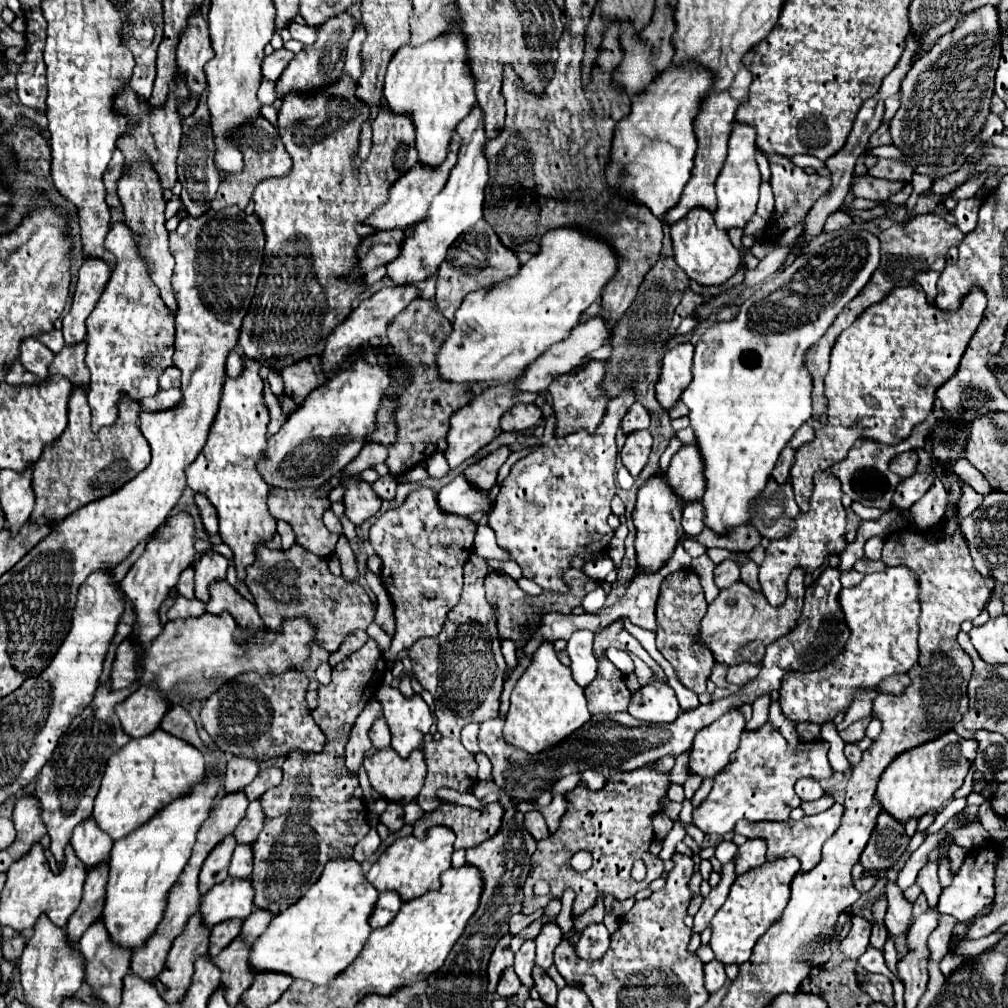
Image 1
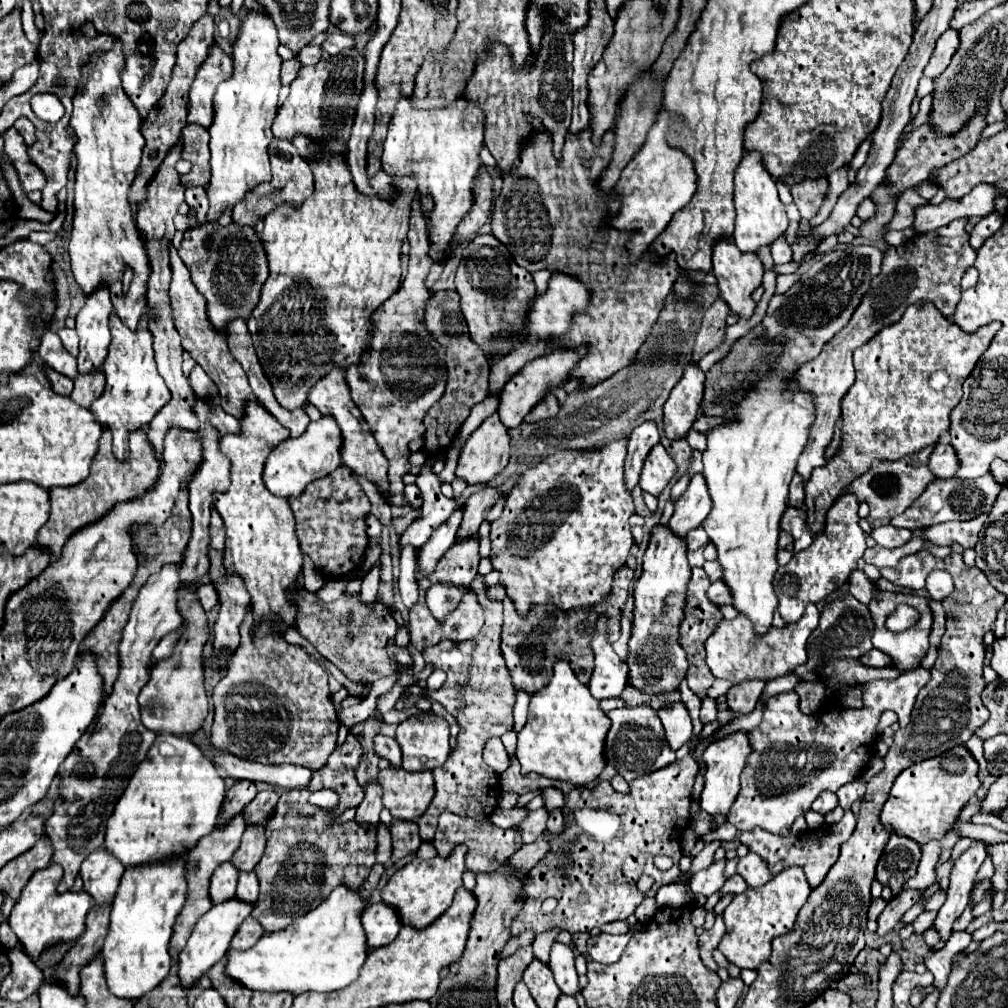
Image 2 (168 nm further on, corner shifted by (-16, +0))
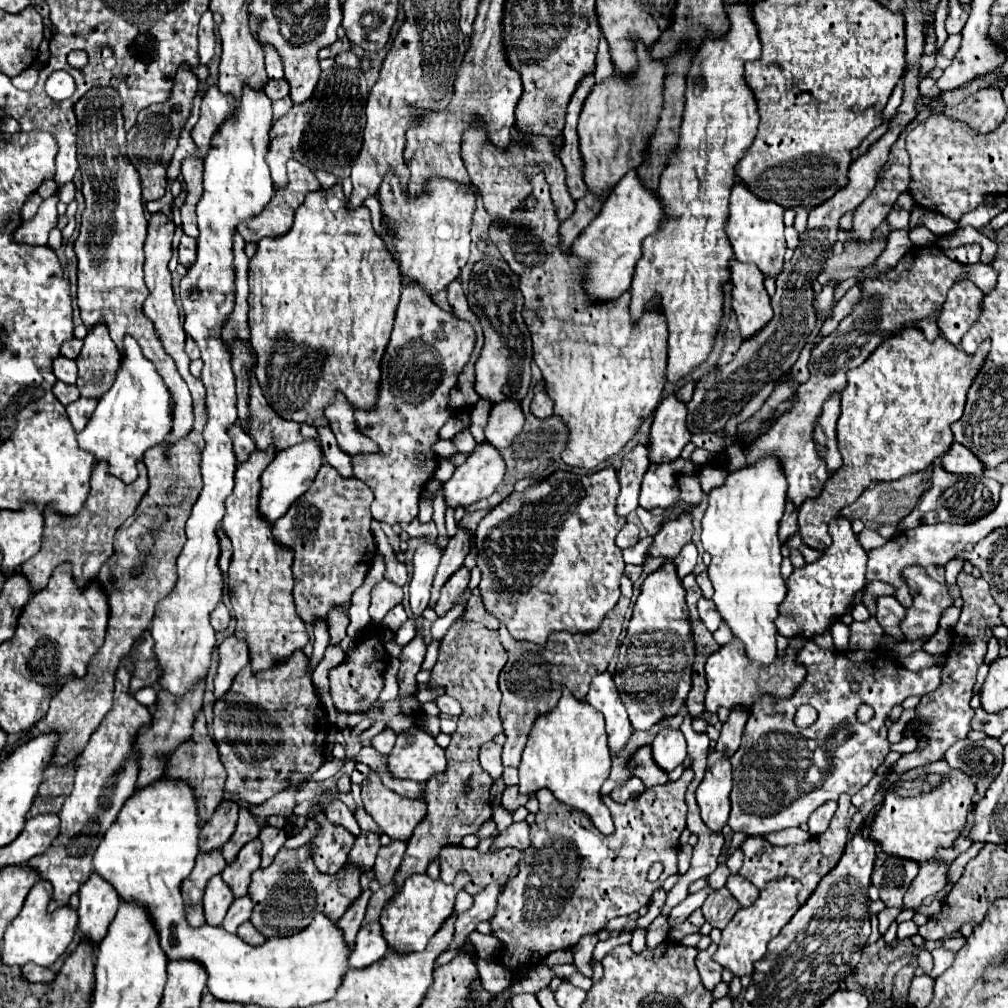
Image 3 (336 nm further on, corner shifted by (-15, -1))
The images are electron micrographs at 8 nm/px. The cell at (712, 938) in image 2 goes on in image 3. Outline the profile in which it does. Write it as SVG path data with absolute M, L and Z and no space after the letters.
M711 944L707 950L697 954L697 970L701 974L703 986L713 990L719 982L721 982L721 966L717 962L713 962L713 954L717 950L717 944Z

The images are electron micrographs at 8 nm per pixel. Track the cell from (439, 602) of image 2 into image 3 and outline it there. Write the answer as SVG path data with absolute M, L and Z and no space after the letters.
M457 618L457 622L459 624L455 624L439 644L439 658L435 668L431 670L429 690L443 688L447 696L459 700L463 712L459 714L457 730L453 732L453 740L447 748L447 770L431 778L425 786L425 798L429 810L427 816L415 828L411 840L407 842L405 858L395 874L395 882L397 882L395 890L399 890L411 874L423 874L429 862L437 858L441 846L459 844L463 836L477 832L477 828L491 818L489 792L493 780L479 766L479 748L503 732L501 718L499 718L501 690L497 680L501 668L507 662L507 654L495 630L473 624L471 636L463 636L461 618Z

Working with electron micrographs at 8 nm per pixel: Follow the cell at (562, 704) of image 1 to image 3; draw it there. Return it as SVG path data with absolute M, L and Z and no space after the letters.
M563 690L557 706L535 718L523 758L519 764L519 792L535 794L539 788L549 788L567 806L585 812L603 834L613 832L613 820L607 806L601 802L601 784L611 770L607 746L605 718L589 702L577 700L571 690Z

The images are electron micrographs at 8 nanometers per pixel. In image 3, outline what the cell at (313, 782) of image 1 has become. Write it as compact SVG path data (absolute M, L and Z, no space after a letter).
M311 846L289 850L281 848L271 866L259 868L253 874L249 894L253 900L253 926L267 938L271 936L289 936L305 926L317 912L327 914L331 920L339 920L349 904L361 894L359 874L355 870L339 870L339 874L323 874L315 868L311 858Z

